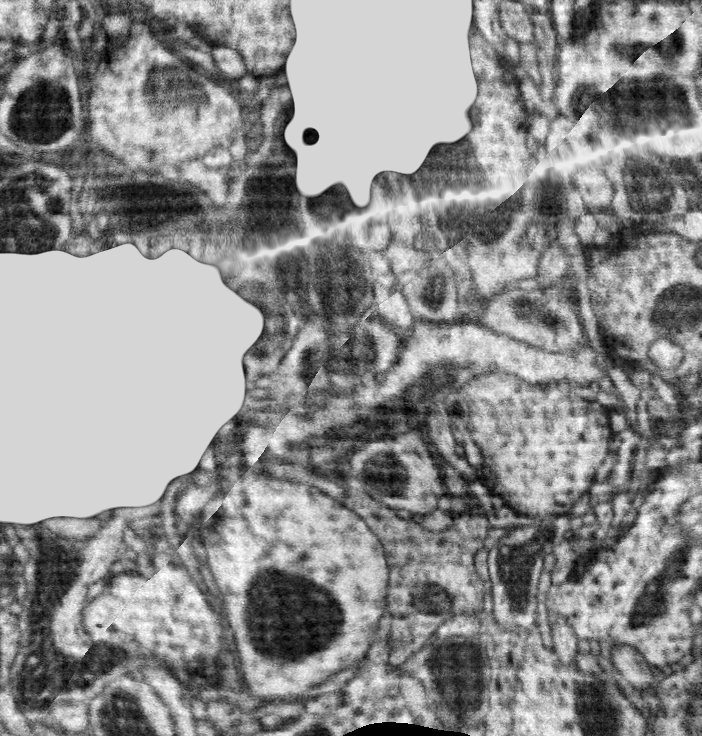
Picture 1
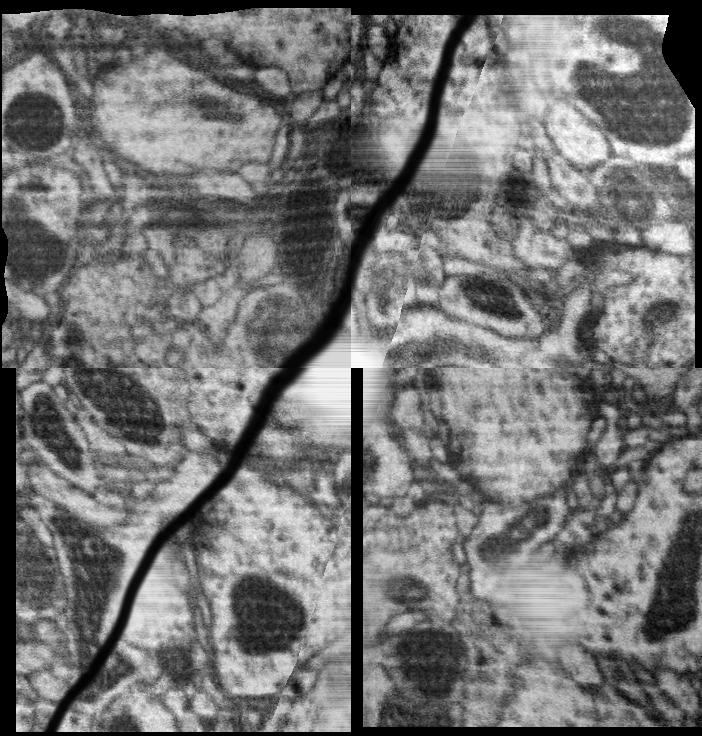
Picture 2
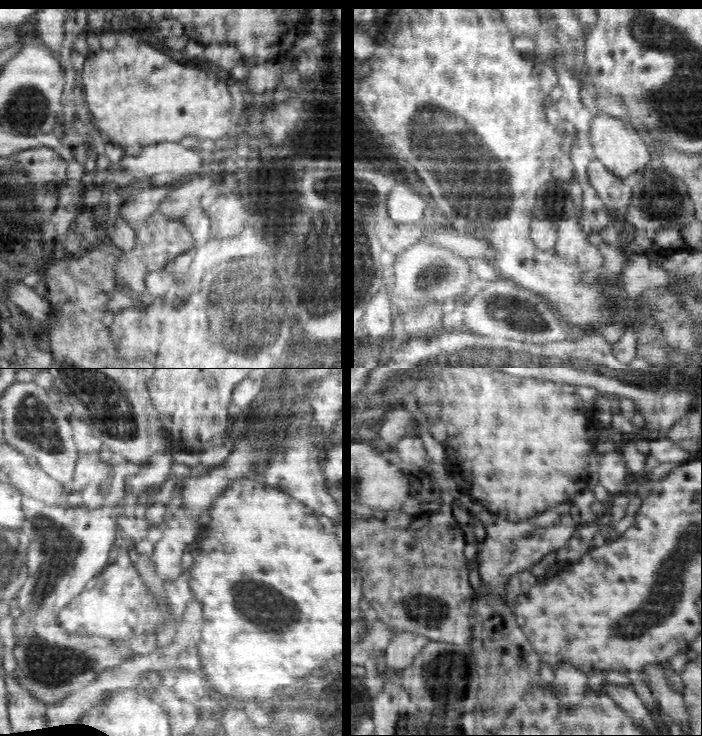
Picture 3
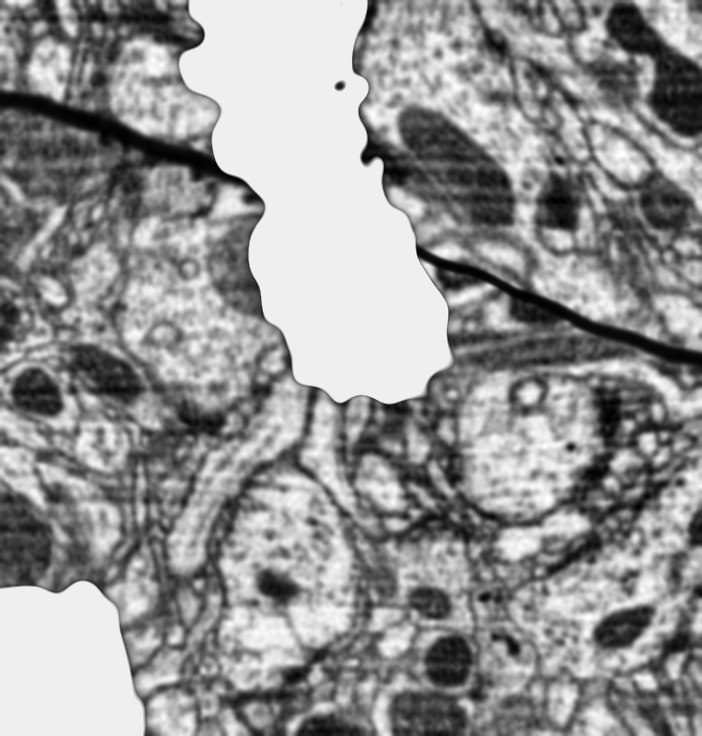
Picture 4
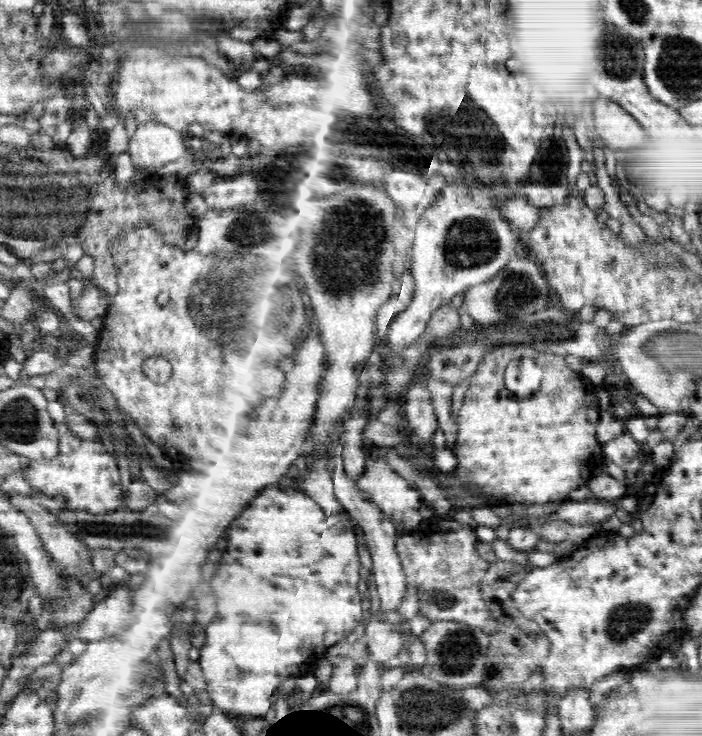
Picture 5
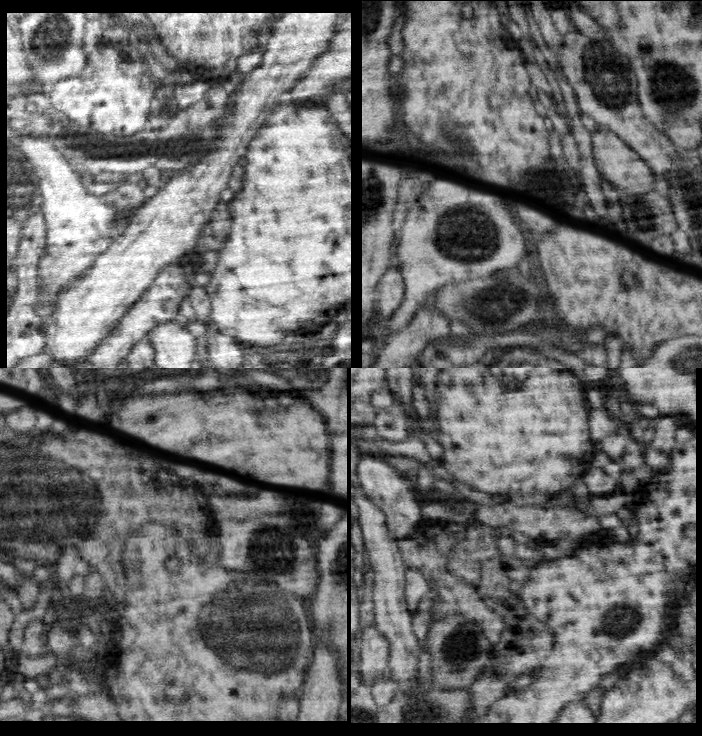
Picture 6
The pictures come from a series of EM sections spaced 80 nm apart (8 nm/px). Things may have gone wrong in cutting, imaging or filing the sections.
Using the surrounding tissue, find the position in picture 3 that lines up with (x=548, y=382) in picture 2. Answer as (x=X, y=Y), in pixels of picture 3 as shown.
(x=553, y=405)

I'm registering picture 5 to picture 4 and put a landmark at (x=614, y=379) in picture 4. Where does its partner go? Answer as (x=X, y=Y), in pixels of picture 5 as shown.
(x=593, y=365)

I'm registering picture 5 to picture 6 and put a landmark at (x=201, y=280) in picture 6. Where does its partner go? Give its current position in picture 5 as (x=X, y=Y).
(x=194, y=649)

